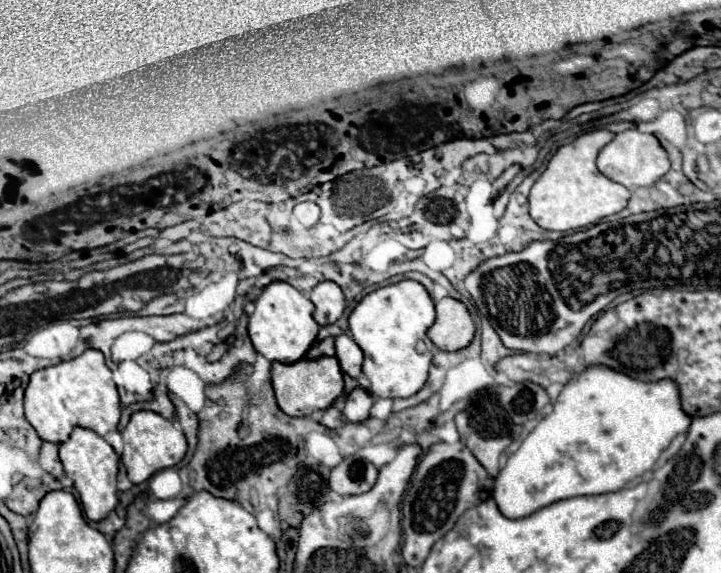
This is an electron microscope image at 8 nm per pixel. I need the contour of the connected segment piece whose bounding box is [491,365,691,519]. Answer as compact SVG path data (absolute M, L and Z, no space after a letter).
M591 365L587 367L585 371L581 371L575 379L571 379L563 391L559 393L557 401L553 403L553 411L549 415L545 415L537 427L523 439L521 447L507 459L505 467L499 471L497 477L494 479L494 486L492 489L492 498L495 499L497 507L501 509L501 513L509 519L521 519L521 517L527 517L529 513L535 513L537 509L545 507L545 505L551 505L553 501L561 501L565 497L577 497L577 495L601 495L601 493L609 493L609 491L619 491L623 487L627 487L633 479L641 477L645 471L651 471L655 461L659 459L661 451L665 447L669 447L669 443L673 441L675 435L679 433L685 433L691 425L691 417L681 409L681 399L679 399L679 387L673 379L661 379L661 381L651 381L651 383L645 383L645 381L639 381L639 379L633 379L625 373L619 373L617 369L611 369L611 367L605 367L605 365Z

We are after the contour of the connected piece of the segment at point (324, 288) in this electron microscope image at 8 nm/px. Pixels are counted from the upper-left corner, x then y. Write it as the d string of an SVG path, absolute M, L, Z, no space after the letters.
M323 281L311 289L311 301L315 305L313 319L323 327L335 323L345 311L345 297L337 283Z

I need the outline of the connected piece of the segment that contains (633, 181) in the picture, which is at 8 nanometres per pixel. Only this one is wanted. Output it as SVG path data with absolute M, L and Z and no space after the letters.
M627 129L623 133L617 133L615 139L609 145L605 145L605 149L601 149L597 167L611 181L617 181L627 189L635 189L635 187L649 187L657 183L669 171L671 163L669 163L667 151L661 147L655 135L647 135L637 129Z

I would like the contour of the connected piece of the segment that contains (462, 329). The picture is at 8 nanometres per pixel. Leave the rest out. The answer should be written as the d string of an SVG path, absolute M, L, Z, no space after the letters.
M443 297L437 301L437 319L427 329L427 335L435 347L443 351L459 351L473 341L475 323L469 315L469 309L461 301Z

